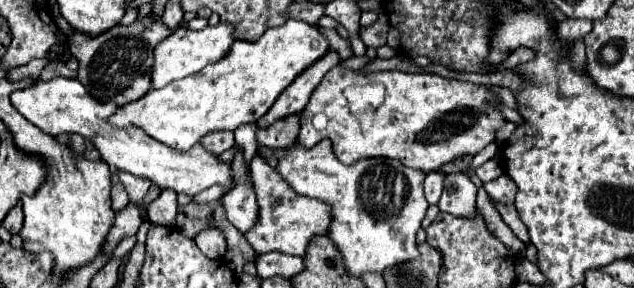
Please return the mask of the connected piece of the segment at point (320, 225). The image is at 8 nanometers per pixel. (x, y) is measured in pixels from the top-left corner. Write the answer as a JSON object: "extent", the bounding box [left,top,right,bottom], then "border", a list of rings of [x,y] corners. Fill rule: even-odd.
{"extent":[245,153,329,257],"border":[[[259,153],[253,155],[249,167],[251,167],[251,177],[255,183],[255,193],[259,203],[259,219],[257,225],[245,233],[245,239],[251,243],[257,255],[269,251],[281,251],[287,255],[303,257],[309,237],[319,233],[325,235],[329,227],[329,207],[319,199],[301,197],[291,187],[285,187],[285,183],[277,179],[277,171],[269,167],[269,163]]]}

